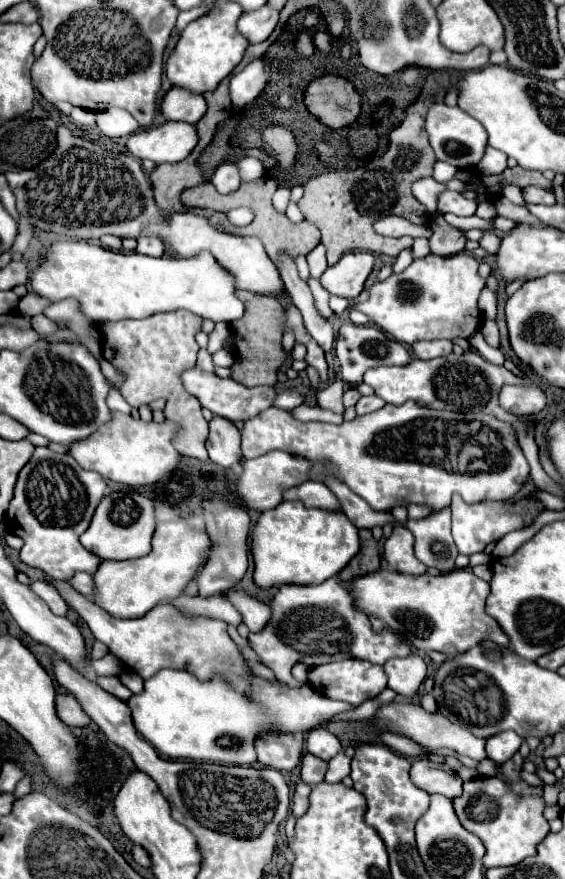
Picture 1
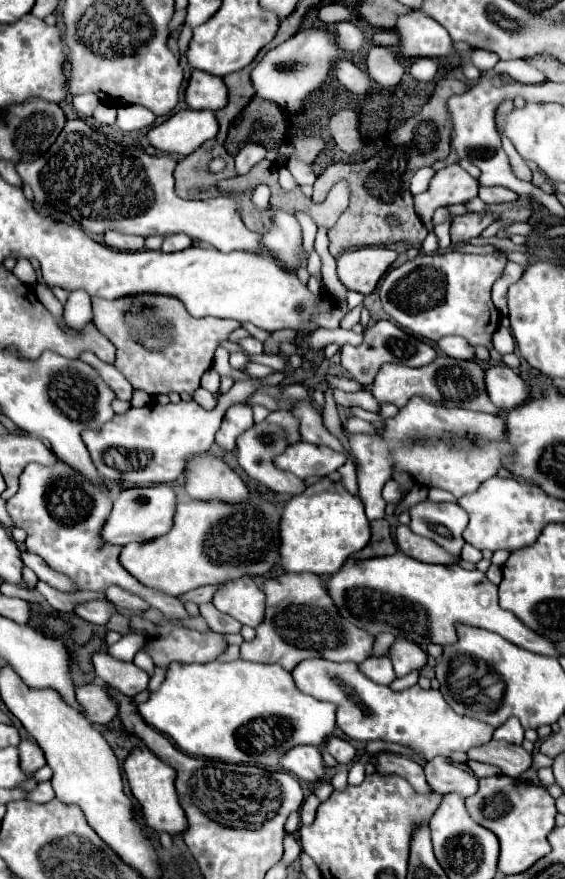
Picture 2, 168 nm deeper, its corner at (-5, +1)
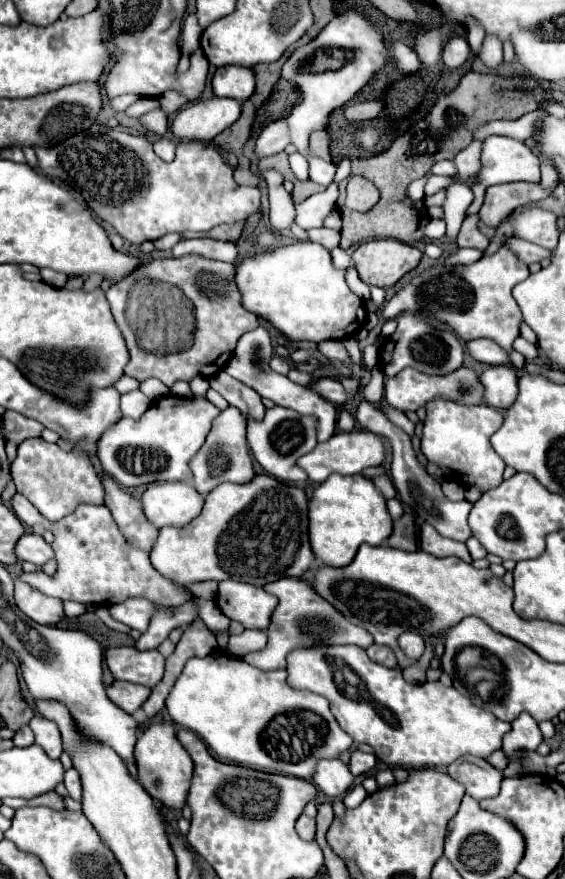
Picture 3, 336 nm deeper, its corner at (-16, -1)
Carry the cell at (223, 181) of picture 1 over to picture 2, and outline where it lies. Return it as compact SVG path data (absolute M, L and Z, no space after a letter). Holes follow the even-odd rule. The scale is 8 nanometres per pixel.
M255 141L245 143L245 145L239 149L239 153L235 155L235 169L237 169L237 175L249 173L249 169L251 169L257 161L265 159L265 153L267 153L267 149L265 149L261 143L255 143Z

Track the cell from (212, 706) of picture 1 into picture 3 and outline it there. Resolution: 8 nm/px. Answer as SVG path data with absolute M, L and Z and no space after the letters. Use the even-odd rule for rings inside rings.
M216 651L212 655L206 655L202 659L190 659L182 671L182 675L178 677L174 689L170 691L168 699L166 699L166 709L172 717L172 721L178 725L178 727L184 727L184 729L190 729L194 731L196 735L200 735L200 739L220 757L220 759L226 759L230 763L236 763L236 765L250 765L250 767L256 767L256 769L264 769L268 773L280 773L280 775L294 775L294 777L302 777L302 779L312 779L312 773L314 773L314 767L316 767L316 761L320 759L332 759L332 757L338 757L342 751L348 751L352 747L352 737L340 729L340 725L336 723L334 715L330 713L330 705L328 705L328 699L324 699L322 695L316 695L316 693L310 693L310 691L296 691L292 687L288 687L286 683L286 669L276 669L276 671L260 671L252 665L248 665L246 661L242 659L228 659L224 653Z

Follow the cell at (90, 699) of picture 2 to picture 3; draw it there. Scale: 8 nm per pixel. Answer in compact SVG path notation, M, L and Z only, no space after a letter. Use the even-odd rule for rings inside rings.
M114 681L106 691L108 691L108 697L112 699L112 703L116 703L128 715L134 715L134 711L138 707L142 707L142 703L150 695L148 687L134 685L134 683L124 683L124 681Z

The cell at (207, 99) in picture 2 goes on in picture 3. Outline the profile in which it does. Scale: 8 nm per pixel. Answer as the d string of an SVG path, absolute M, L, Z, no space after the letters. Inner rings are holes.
M220 67L214 73L212 89L216 97L246 101L254 91L254 73L246 67Z

